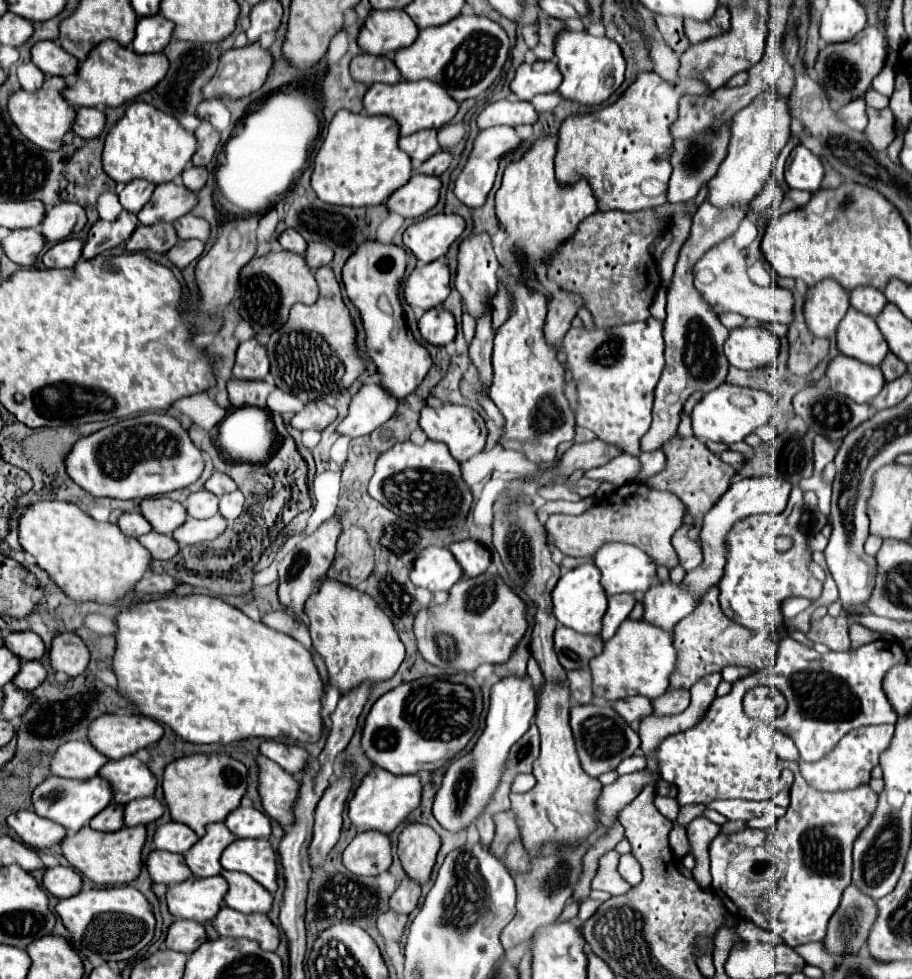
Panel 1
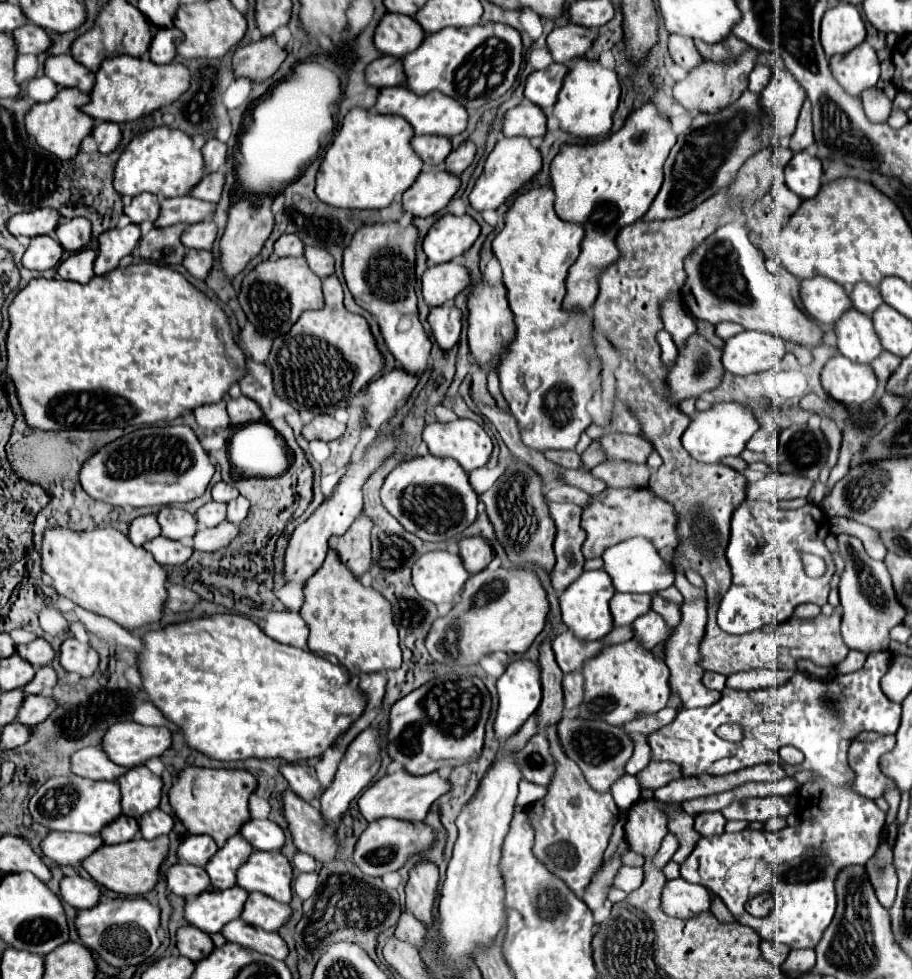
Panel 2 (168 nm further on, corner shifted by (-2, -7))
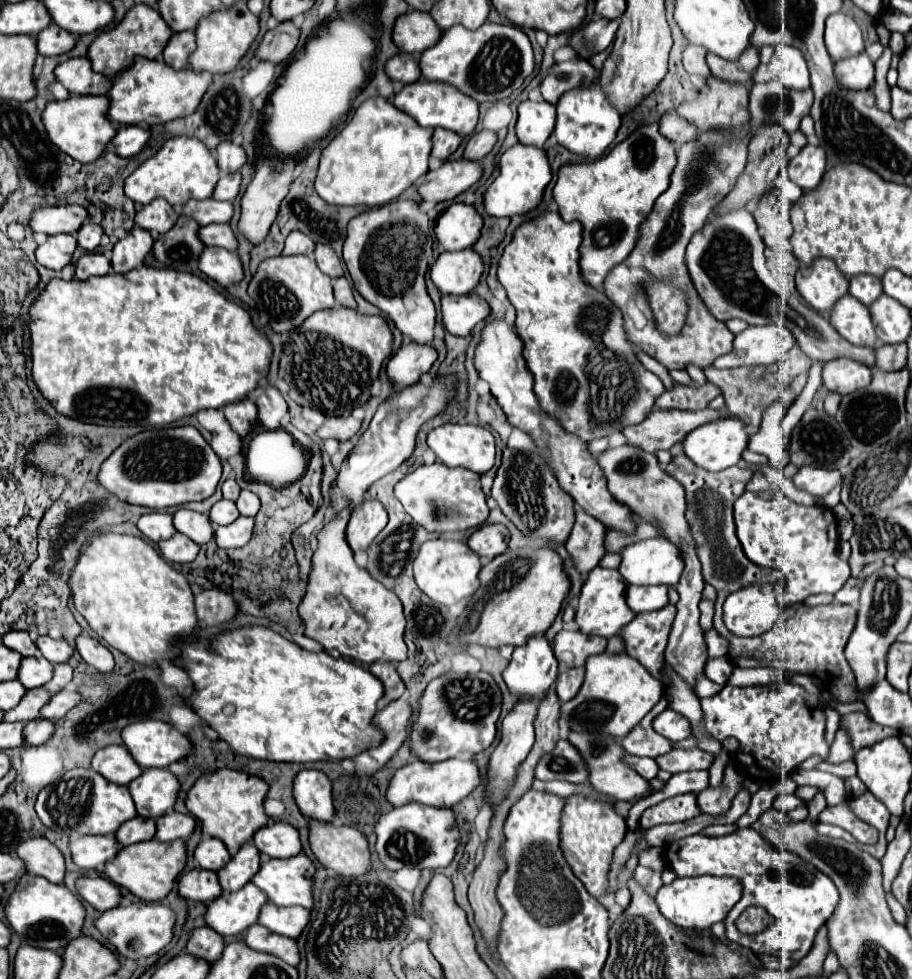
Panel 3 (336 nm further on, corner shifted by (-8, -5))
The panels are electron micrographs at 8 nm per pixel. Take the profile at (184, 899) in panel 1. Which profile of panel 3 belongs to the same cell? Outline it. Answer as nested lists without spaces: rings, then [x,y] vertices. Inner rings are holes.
[[[247,884],[237,892],[223,892],[221,898],[207,906],[205,922],[221,936],[245,932],[259,918],[261,908],[269,902],[267,894],[255,884]]]

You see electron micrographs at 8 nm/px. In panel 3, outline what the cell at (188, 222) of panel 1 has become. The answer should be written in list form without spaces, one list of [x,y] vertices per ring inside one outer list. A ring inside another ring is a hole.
[[[229,224],[203,226],[199,230],[199,236],[205,242],[205,246],[219,246],[219,248],[225,248],[225,250],[237,250],[237,246],[239,246],[237,236],[233,234]]]

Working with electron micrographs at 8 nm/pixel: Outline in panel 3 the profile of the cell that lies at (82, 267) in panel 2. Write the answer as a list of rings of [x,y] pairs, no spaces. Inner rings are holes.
[[[89,252],[89,254],[83,254],[79,260],[77,260],[77,266],[75,266],[75,278],[77,280],[85,280],[89,276],[103,276],[103,274],[109,274],[111,272],[111,262],[99,254],[99,252]]]

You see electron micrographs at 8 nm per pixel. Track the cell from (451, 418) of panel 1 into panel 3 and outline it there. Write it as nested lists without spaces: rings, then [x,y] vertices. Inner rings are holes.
[[[443,424],[443,426],[435,428],[433,432],[429,432],[427,446],[435,452],[439,462],[443,462],[449,468],[461,466],[461,468],[473,470],[477,474],[485,474],[495,464],[495,438],[483,426],[475,426],[475,424]]]

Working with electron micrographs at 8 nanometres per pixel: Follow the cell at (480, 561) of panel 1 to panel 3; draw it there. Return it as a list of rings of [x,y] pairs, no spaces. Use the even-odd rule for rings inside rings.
[[[483,524],[471,534],[467,544],[481,558],[491,560],[507,550],[507,542],[505,542],[507,536],[509,536],[509,530],[503,524]]]

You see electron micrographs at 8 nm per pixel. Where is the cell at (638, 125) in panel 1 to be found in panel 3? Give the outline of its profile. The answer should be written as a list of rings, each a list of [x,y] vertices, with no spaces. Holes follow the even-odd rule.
[[[641,126],[635,130],[625,142],[617,144],[609,154],[597,158],[597,162],[589,164],[567,164],[559,170],[557,184],[553,188],[553,198],[557,202],[559,214],[563,220],[579,220],[583,224],[583,244],[581,244],[581,272],[585,280],[603,288],[605,276],[613,264],[623,262],[639,240],[639,228],[647,220],[655,200],[669,188],[671,172],[675,168],[675,152],[673,144],[661,138],[657,126]]]

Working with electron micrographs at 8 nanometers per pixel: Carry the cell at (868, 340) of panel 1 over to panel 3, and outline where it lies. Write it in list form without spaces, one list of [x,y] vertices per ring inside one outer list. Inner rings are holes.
[[[845,294],[837,304],[831,308],[829,322],[835,330],[849,342],[857,346],[875,346],[877,334],[873,330],[873,322],[865,304],[861,304],[851,294]]]

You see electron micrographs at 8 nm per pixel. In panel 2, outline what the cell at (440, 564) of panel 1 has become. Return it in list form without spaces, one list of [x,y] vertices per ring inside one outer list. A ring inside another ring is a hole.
[[[443,550],[427,552],[413,564],[413,586],[421,598],[433,604],[453,602],[467,578],[461,558]]]

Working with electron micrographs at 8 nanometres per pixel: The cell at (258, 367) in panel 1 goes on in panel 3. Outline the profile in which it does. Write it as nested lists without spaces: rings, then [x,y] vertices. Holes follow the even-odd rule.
[[[265,384],[265,398],[269,400],[267,404],[257,404],[259,424],[265,430],[277,430],[277,428],[281,428],[281,420],[287,414],[287,404],[285,404],[283,396],[279,394],[279,390],[275,390],[269,384]]]

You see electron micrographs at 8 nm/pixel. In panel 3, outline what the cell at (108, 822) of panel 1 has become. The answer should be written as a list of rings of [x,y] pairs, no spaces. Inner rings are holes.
[[[137,816],[137,818],[121,824],[121,830],[117,830],[115,836],[121,846],[131,846],[131,844],[139,844],[145,840],[153,840],[155,838],[155,820]]]

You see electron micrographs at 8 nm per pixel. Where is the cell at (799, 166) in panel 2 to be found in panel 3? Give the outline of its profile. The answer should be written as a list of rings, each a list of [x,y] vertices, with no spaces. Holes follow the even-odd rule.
[[[807,144],[801,152],[789,160],[789,178],[803,190],[813,190],[825,172],[825,150],[821,146]]]

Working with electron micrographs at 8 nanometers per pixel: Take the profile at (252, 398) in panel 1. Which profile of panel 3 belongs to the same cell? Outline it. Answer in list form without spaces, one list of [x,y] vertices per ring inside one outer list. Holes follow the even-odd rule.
[[[241,400],[241,402],[235,402],[235,404],[227,404],[223,408],[223,414],[225,414],[225,420],[229,422],[229,426],[241,438],[245,438],[253,430],[253,424],[257,422],[257,408],[251,400]]]

